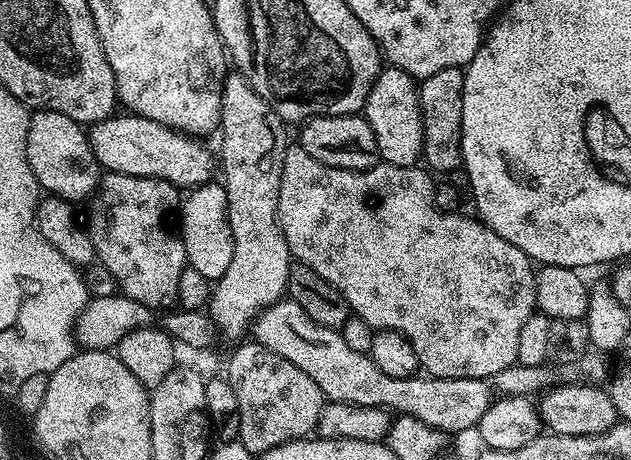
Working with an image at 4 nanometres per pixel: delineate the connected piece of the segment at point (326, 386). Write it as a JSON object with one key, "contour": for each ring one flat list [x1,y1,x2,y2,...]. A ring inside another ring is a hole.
{"contour":[[291,297,281,299,280,302,267,307,261,315,256,316,256,321,252,324,250,331,255,342,278,353,278,357,286,357,286,361,290,361,290,365,298,365,298,369,302,369,302,373,306,373,306,377,310,377,314,381,314,385,318,385,318,389,322,389,325,400,334,403,353,403,363,407,382,407,392,413,418,418,427,425,445,433,468,431,471,427,473,430,479,424,482,413,486,413,486,409,490,409,490,405,494,401,492,387,497,391,495,394,500,397,505,395,536,397,549,390,548,378,552,375,551,366,535,367,516,362,510,369,502,369,502,373,494,373,490,382,487,379,438,379,435,377,399,379,398,377,386,377,386,373,382,373,382,369,378,369,378,365,374,365,371,354,363,355,358,353,358,349,350,349,350,345,346,345,346,341,341,337,339,331,326,329,326,325,318,325,318,321,311,319]]}

